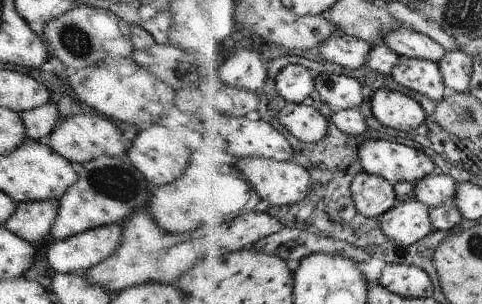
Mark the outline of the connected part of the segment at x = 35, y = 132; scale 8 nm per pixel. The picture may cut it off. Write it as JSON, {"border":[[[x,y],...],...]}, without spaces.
{"border":[[[51,102],[22,112],[20,115],[26,136],[36,141],[47,136],[60,121],[57,106]]]}

